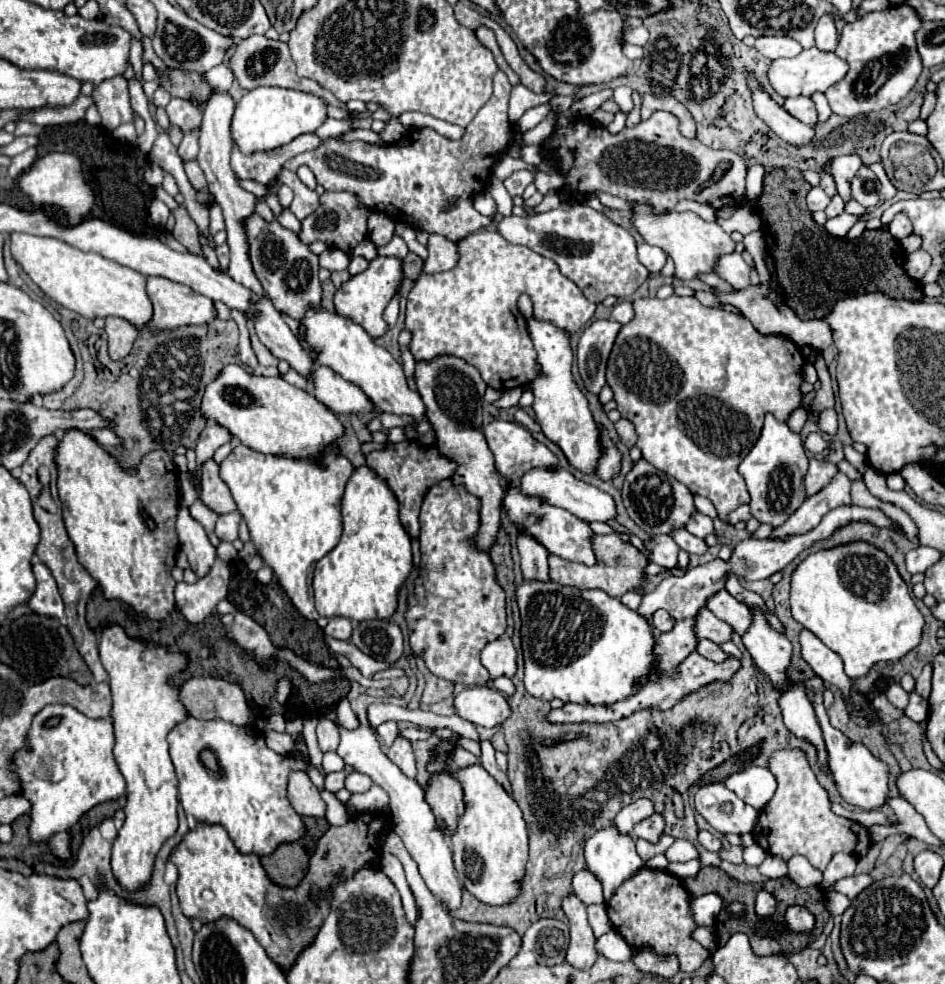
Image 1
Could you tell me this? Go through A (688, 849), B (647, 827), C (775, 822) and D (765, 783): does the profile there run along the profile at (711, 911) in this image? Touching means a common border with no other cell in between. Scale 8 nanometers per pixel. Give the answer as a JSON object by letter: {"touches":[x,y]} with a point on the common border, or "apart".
{"A":"apart","B":"apart","C":"apart","D":"apart"}

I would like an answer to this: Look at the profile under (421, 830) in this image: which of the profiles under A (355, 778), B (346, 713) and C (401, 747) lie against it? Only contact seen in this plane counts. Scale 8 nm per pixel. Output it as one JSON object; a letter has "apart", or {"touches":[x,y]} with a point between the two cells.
{"A":{"touches":[363,774]},"B":{"touches":[348,727]},"C":{"touches":[397,765]}}

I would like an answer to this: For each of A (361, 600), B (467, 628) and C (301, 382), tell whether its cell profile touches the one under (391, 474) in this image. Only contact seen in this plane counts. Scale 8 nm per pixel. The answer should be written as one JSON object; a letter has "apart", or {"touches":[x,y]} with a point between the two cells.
{"A":{"touches":[393,494]},"B":{"touches":[422,502]},"C":"apart"}

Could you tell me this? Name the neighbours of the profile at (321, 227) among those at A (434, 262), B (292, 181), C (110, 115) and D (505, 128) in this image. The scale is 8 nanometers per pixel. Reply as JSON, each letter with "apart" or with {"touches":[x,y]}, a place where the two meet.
{"A":"apart","B":{"touches":[314,210]},"C":"apart","D":{"touches":[350,193]}}

